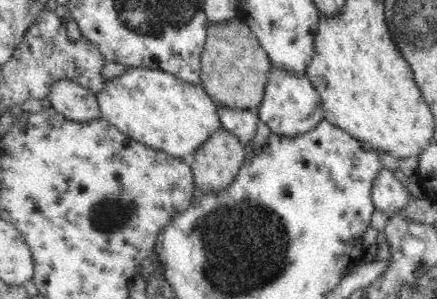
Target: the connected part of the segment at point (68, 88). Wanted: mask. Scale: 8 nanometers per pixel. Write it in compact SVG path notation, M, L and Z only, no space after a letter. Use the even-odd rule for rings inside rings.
M60 79L50 87L47 96L51 107L70 121L86 123L101 117L98 95L75 81Z

